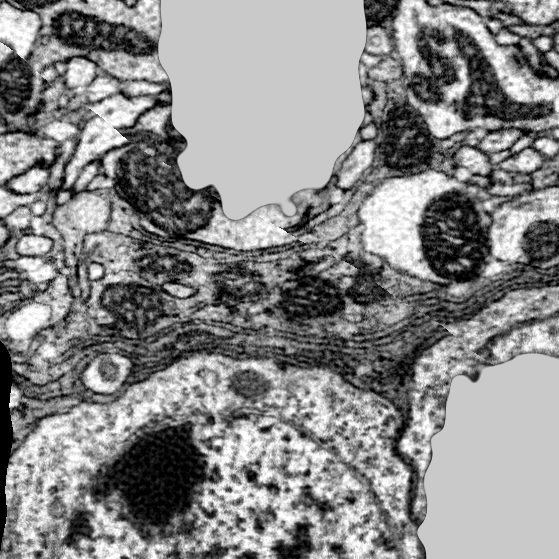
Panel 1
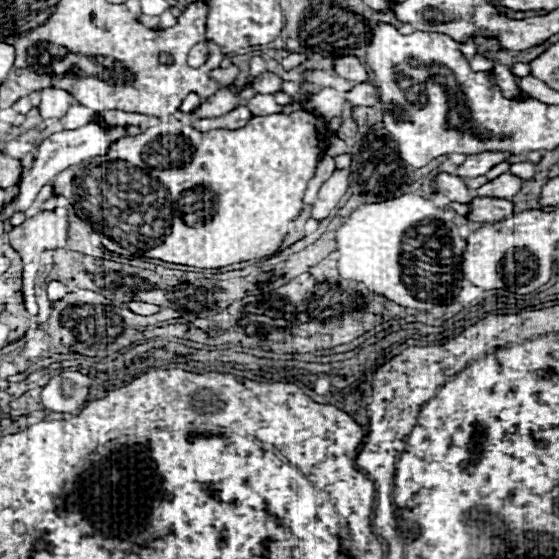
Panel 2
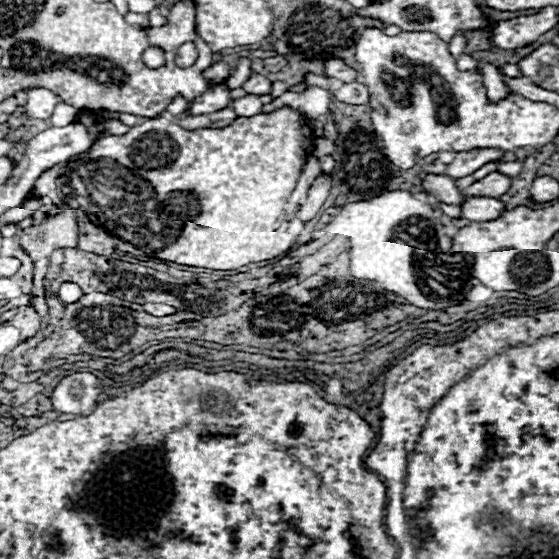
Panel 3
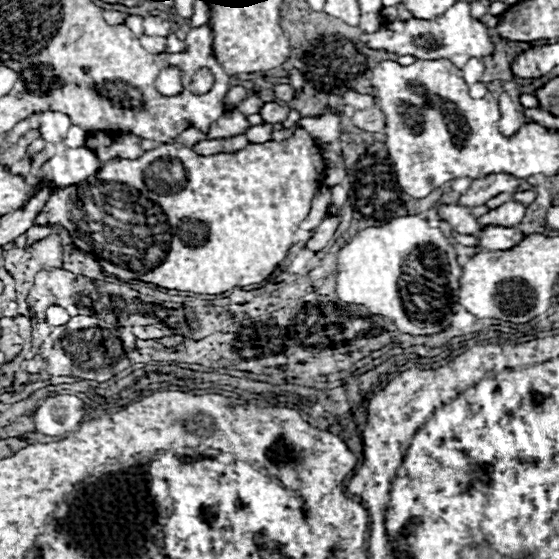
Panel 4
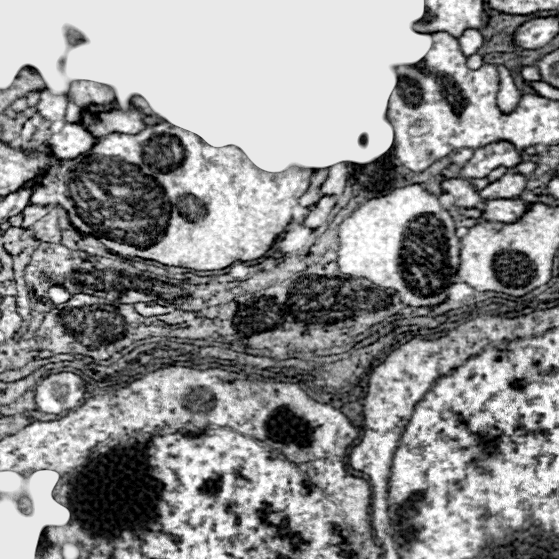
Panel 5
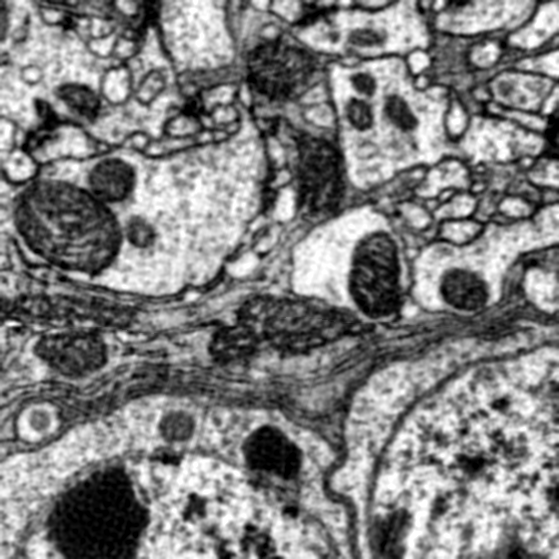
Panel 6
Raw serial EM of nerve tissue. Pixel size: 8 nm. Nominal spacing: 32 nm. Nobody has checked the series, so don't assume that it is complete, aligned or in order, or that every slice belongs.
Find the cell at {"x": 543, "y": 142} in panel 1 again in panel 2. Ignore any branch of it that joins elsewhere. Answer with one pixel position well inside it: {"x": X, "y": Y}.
{"x": 526, "y": 171}

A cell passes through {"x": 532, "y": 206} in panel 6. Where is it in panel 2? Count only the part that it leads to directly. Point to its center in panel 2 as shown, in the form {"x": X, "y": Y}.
{"x": 557, "y": 191}

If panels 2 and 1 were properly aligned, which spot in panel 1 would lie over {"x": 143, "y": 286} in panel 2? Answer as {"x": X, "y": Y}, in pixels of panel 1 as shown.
{"x": 183, "y": 269}

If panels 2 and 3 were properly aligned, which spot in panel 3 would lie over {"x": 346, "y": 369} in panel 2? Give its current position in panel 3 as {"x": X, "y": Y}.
{"x": 359, "y": 370}

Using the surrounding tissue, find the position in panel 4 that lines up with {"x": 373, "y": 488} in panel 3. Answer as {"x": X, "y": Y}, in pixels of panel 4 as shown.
{"x": 356, "y": 513}

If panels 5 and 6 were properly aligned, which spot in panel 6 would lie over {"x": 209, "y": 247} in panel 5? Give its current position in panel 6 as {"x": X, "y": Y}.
{"x": 160, "y": 272}

